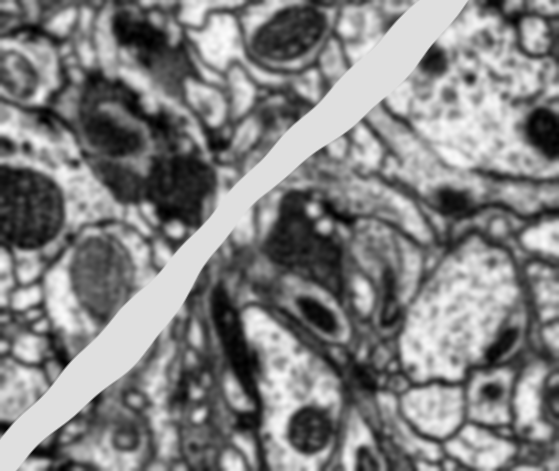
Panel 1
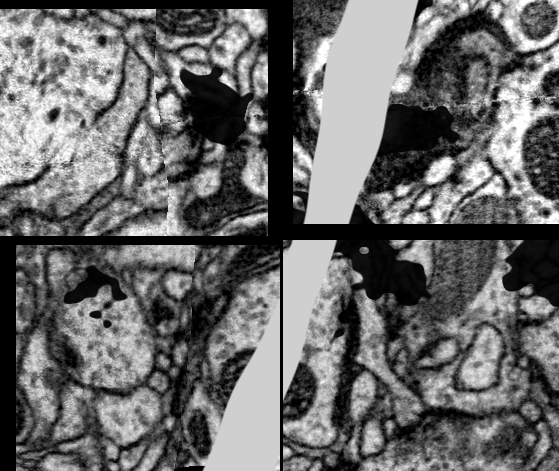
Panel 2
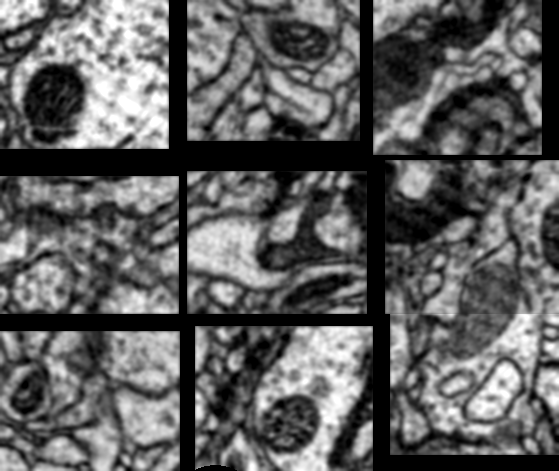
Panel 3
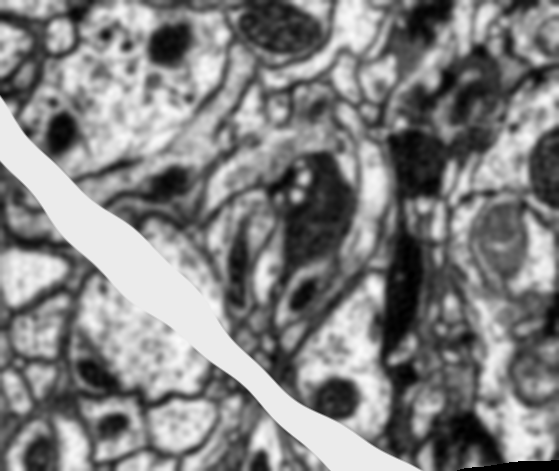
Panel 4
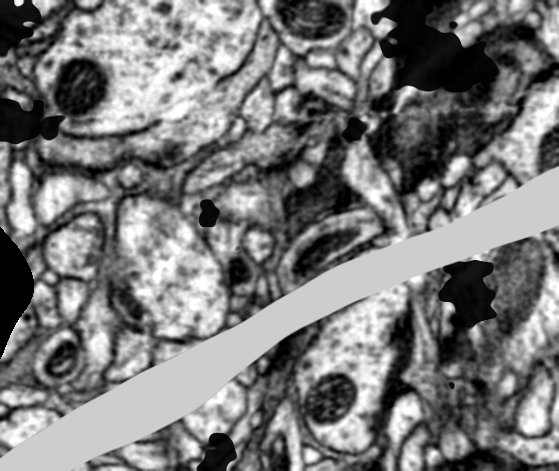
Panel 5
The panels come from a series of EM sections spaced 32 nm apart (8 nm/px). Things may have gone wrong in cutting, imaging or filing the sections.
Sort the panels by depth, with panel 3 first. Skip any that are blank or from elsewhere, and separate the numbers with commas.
3, 2, 5, 1, 4

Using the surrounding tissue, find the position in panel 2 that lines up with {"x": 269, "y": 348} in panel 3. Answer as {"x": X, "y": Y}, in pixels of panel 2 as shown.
{"x": 212, "y": 305}

